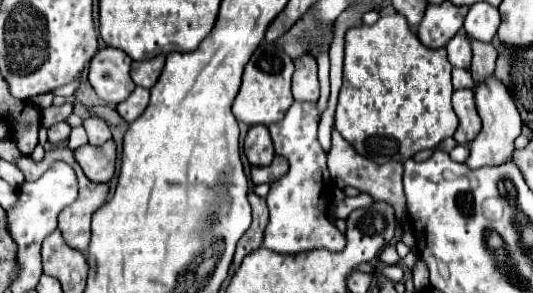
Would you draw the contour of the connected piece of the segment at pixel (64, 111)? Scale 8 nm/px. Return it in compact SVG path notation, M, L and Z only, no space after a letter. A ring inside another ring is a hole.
M63 103L59 109L43 109L41 111L41 125L45 127L45 129L49 129L53 123L59 123L59 121L65 121L69 115L71 115L71 111L73 111L73 103Z

